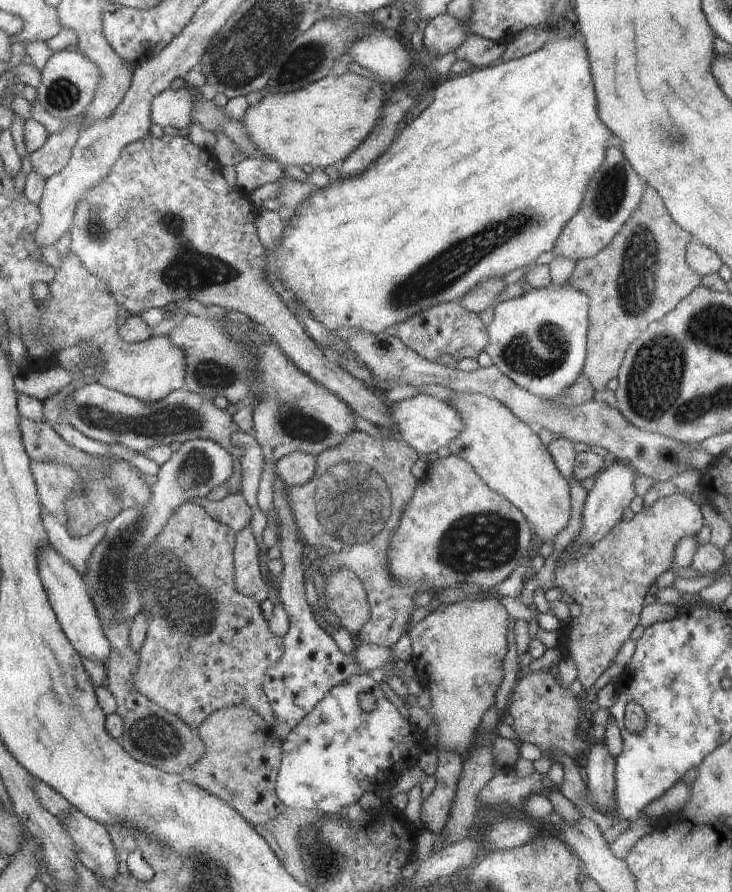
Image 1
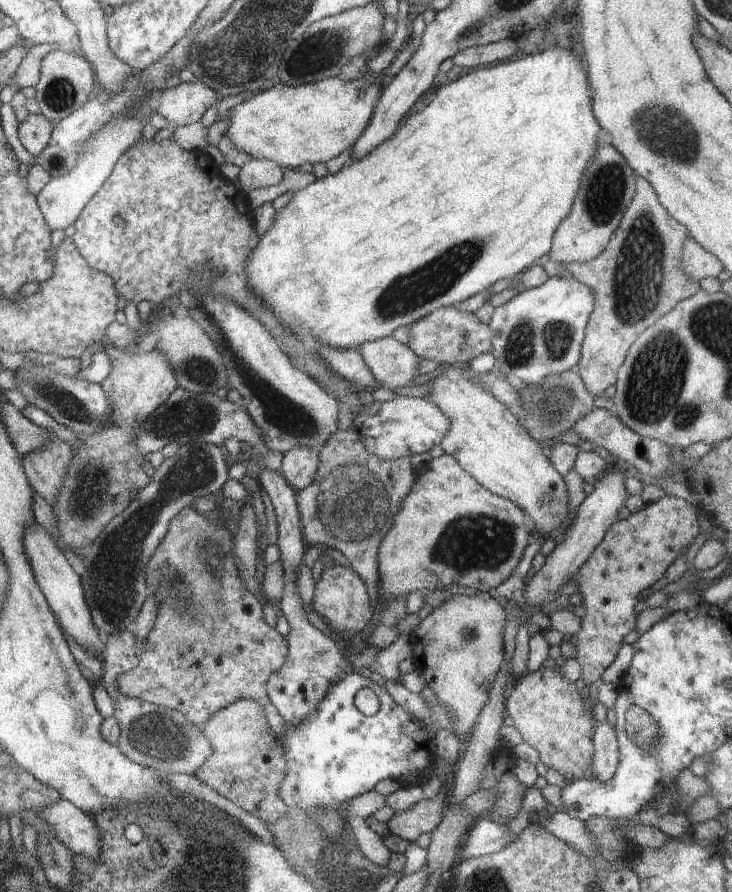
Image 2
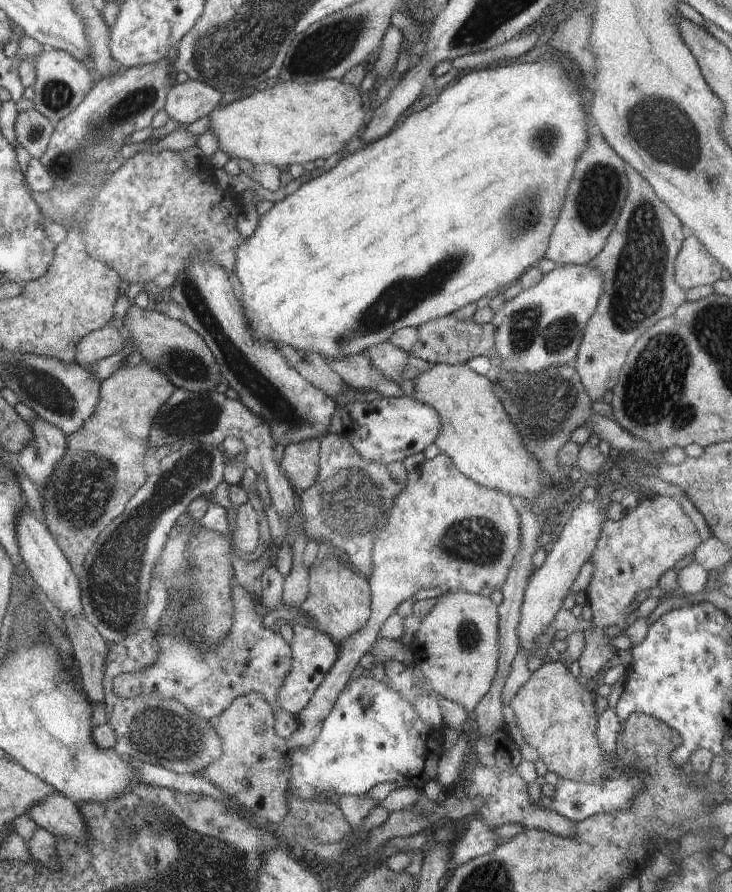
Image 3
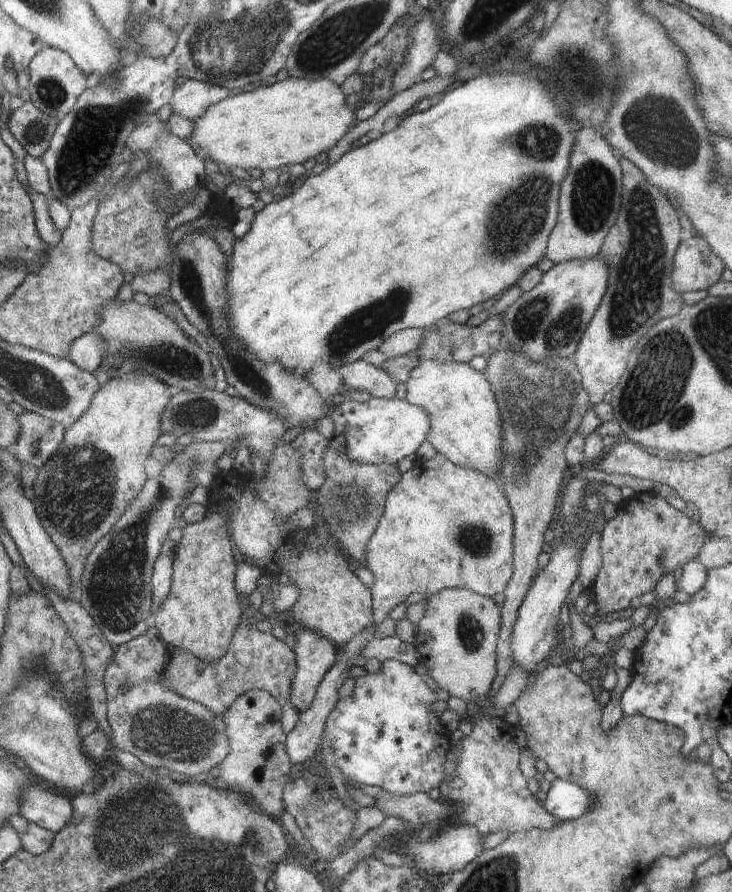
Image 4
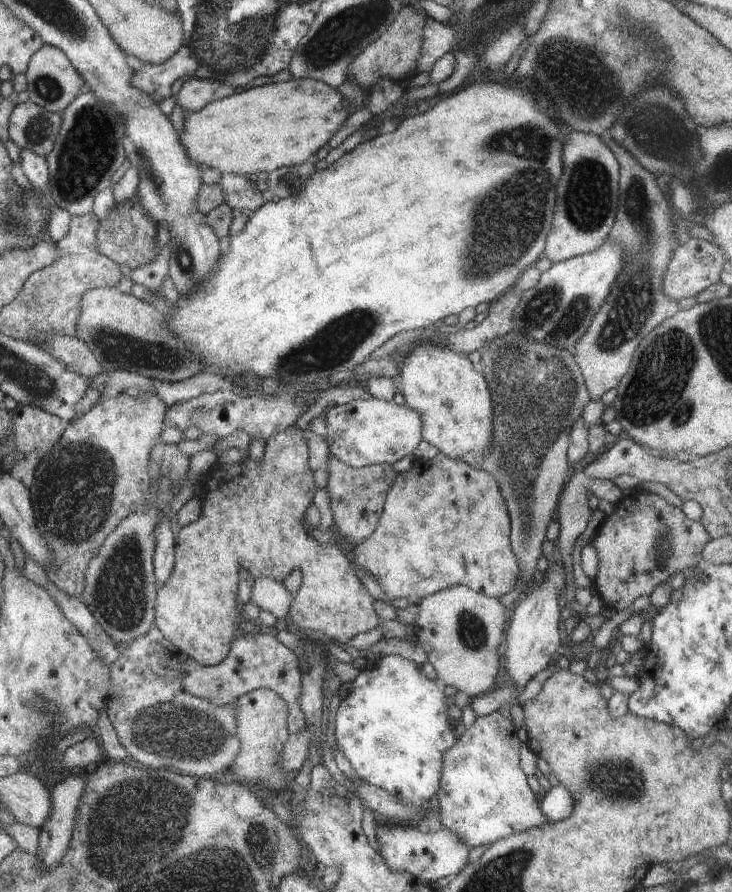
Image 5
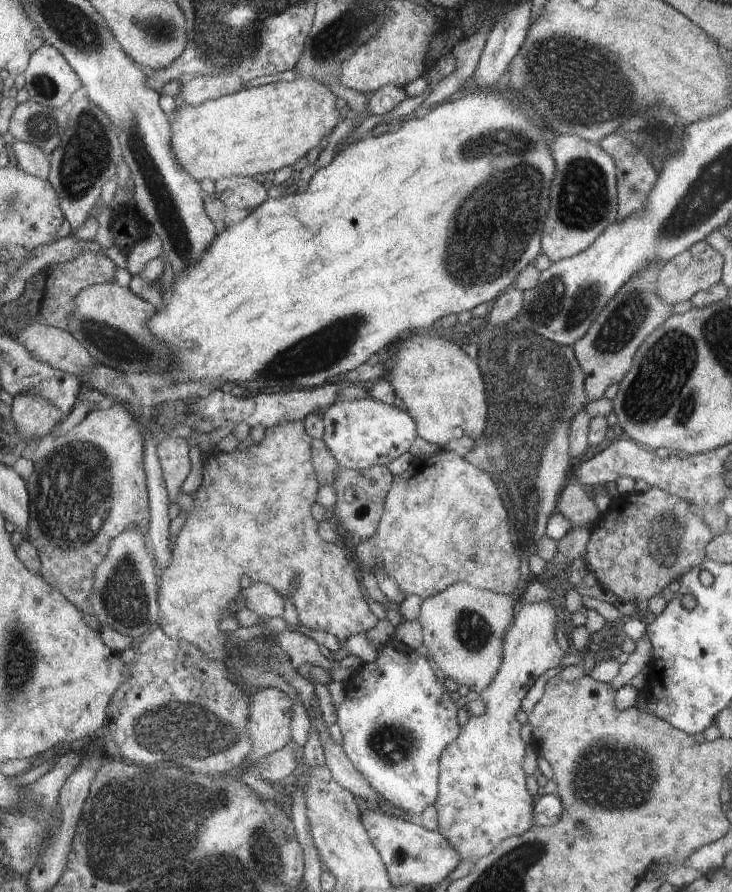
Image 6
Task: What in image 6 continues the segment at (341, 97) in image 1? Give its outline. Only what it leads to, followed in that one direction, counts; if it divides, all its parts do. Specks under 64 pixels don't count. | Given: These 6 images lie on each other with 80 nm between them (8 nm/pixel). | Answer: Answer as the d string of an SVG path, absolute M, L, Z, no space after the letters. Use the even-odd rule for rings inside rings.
M309 77L295 79L293 81L279 81L277 83L269 83L267 85L260 85L258 87L246 87L235 93L222 95L217 99L205 100L197 105L184 103L176 107L172 114L168 114L169 127L171 130L171 146L177 156L177 161L188 171L188 174L194 178L195 181L204 180L218 180L224 177L250 177L256 174L266 174L266 172L276 172L284 167L292 167L300 158L306 156L312 148L316 148L320 141L332 133L334 127L342 120L346 113L335 108L336 97L324 85L318 81L310 79Z

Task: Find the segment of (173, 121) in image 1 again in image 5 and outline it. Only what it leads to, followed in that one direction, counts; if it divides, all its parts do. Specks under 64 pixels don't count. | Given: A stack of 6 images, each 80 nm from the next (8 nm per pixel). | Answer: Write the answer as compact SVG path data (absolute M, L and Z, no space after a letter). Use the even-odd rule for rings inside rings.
M192 76L184 79L182 87L174 99L176 105L180 105L187 113L188 111L199 111L203 106L233 95L234 92L236 92L236 87L230 83Z

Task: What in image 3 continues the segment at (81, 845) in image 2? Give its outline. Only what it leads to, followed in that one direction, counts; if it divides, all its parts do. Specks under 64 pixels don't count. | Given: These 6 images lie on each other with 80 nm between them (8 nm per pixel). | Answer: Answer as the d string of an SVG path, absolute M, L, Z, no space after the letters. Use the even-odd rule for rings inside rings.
M62 793L39 800L30 806L26 815L56 837L73 838L75 841L83 841L86 838L85 820L76 804Z

